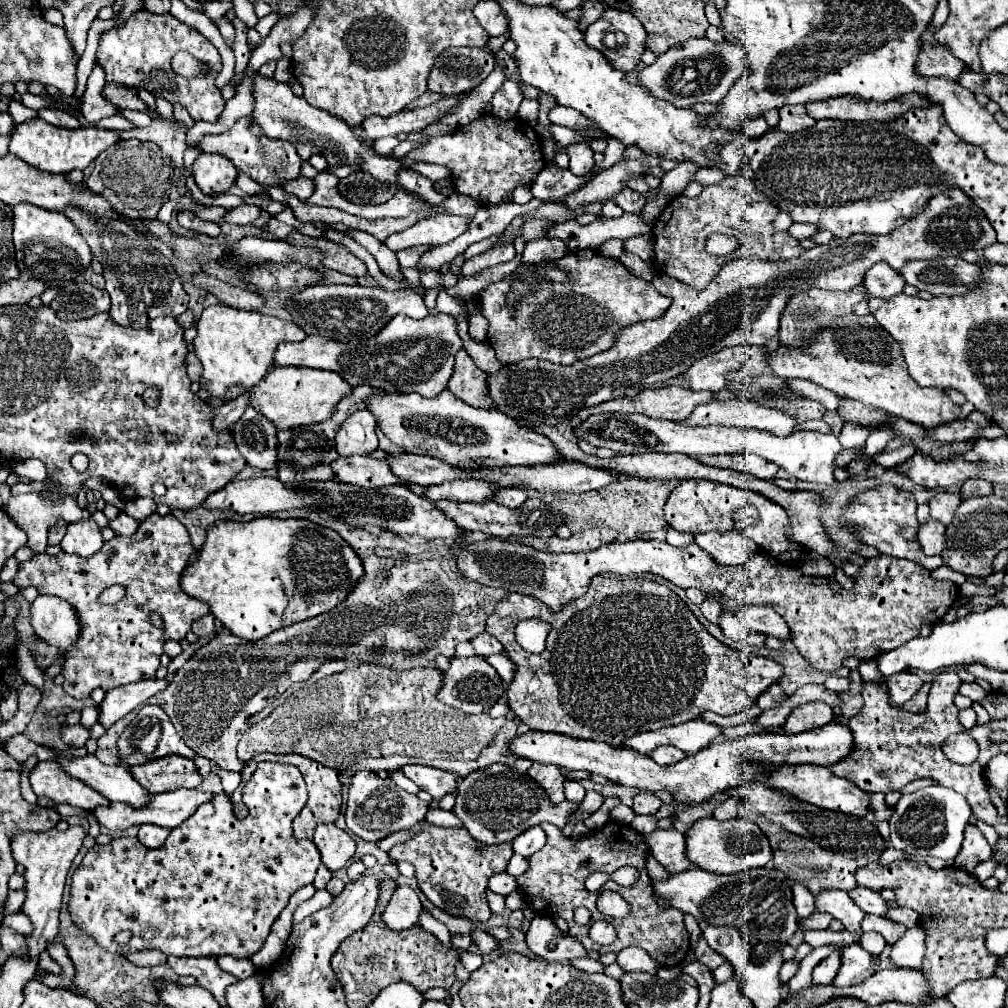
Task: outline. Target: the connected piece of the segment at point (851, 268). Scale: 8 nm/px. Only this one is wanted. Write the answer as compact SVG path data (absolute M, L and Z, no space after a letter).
M950 188L942 194L936 194L930 198L924 212L916 214L912 220L902 224L890 234L884 236L870 236L870 234L854 234L846 240L830 240L824 246L814 246L806 250L798 258L790 258L784 262L764 262L760 258L742 258L728 262L720 268L720 272L714 276L714 280L704 288L696 290L694 286L688 286L676 278L670 278L666 274L656 274L652 278L654 288L672 298L672 306L654 320L630 324L622 328L614 336L614 344L610 350L602 354L594 354L586 360L578 360L570 366L554 364L548 360L538 358L526 358L516 364L506 364L498 372L488 372L488 396L494 402L494 408L514 420L526 420L530 424L546 424L556 426L562 422L568 422L574 414L578 414L582 408L620 398L620 396L636 396L644 386L650 386L654 382L664 382L668 378L674 378L686 370L698 356L708 356L710 352L718 352L726 346L738 346L738 344L770 344L780 330L780 316L788 304L788 300L794 296L794 292L806 292L810 288L820 290L840 290L848 292L854 286L860 286L864 280L866 270L876 262L886 262L890 268L898 270L902 264L910 260L926 260L936 256L960 256L964 250L982 250L996 242L996 232L992 224L986 220L984 212L970 200L966 194L958 188Z

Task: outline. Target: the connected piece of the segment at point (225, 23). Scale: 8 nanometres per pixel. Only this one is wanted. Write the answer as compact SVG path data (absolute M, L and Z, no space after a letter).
M222 16L222 18L214 20L214 24L220 30L222 38L228 42L228 46L232 46L232 42L234 42L234 26L232 26L232 22L226 16Z

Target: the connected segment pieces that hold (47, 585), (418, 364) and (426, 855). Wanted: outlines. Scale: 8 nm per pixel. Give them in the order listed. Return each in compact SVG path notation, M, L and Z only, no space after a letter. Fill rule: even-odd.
M154 514L140 522L140 528L132 538L114 536L90 558L66 552L60 552L58 556L42 552L34 554L28 562L18 564L18 572L12 580L18 588L34 586L40 594L58 596L78 614L80 636L76 644L66 650L62 666L62 688L70 696L84 700L98 686L112 690L156 676L164 640L182 640L190 632L192 622L210 612L204 602L188 596L180 588L180 576L192 560L194 548L188 530L172 514L164 518ZM112 584L124 586L126 596L116 604L102 604L100 594ZM150 612L158 612L164 618L164 630L150 624Z
M428 314L422 320L410 316L394 316L372 338L336 342L320 336L306 336L302 342L278 344L274 366L306 366L330 370L342 376L350 386L372 386L384 392L418 392L420 396L436 396L446 388L454 356L462 348L462 338L456 330L456 320L448 314Z
M426 826L424 832L420 832L416 838L394 846L388 854L392 862L406 860L416 868L418 886L432 904L436 904L452 916L486 922L492 916L486 904L488 878L504 872L514 852L510 842L500 846L482 846L484 850L476 850L478 846L482 844L472 840L464 828Z

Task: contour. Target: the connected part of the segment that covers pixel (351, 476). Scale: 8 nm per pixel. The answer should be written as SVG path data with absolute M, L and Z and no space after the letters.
M350 456L348 460L338 458L334 462L334 474L340 482L356 484L362 488L384 488L384 486L406 486L408 482L394 476L390 470L390 464L386 460L376 458L364 458L364 456Z

